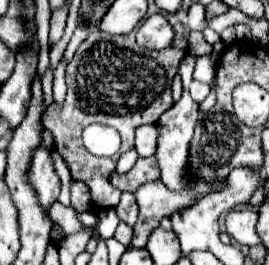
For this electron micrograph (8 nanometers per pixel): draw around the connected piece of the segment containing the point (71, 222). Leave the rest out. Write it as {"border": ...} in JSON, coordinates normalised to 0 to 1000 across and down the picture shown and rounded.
{"border":[[[204,766],[204,781],[190,781],[190,834],[227,849],[242,902],[316,864],[316,849],[294,834],[286,804],[264,781],[234,781],[227,766]]]}

